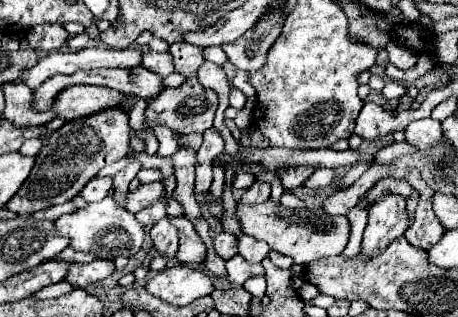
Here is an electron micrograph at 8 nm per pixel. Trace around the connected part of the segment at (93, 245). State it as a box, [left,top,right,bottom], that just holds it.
[55,197,145,259]

